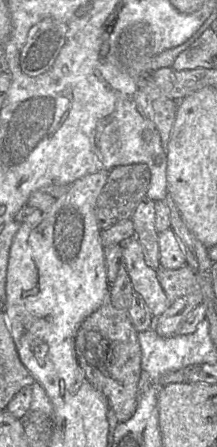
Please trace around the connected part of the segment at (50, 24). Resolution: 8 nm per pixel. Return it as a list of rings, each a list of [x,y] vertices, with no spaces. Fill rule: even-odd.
[[[50,17],[32,26],[21,51],[22,71],[31,77],[48,71],[65,43],[67,31],[64,22]]]

